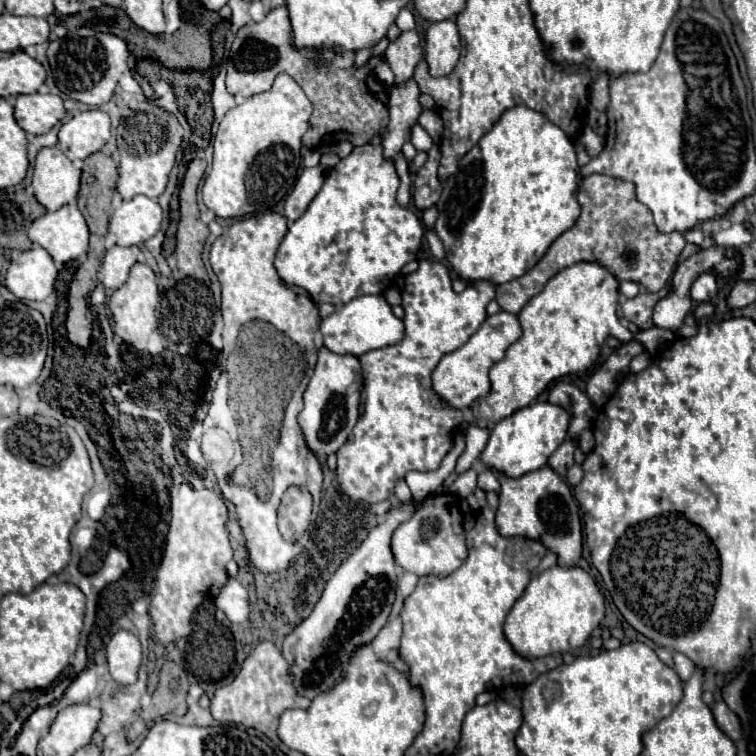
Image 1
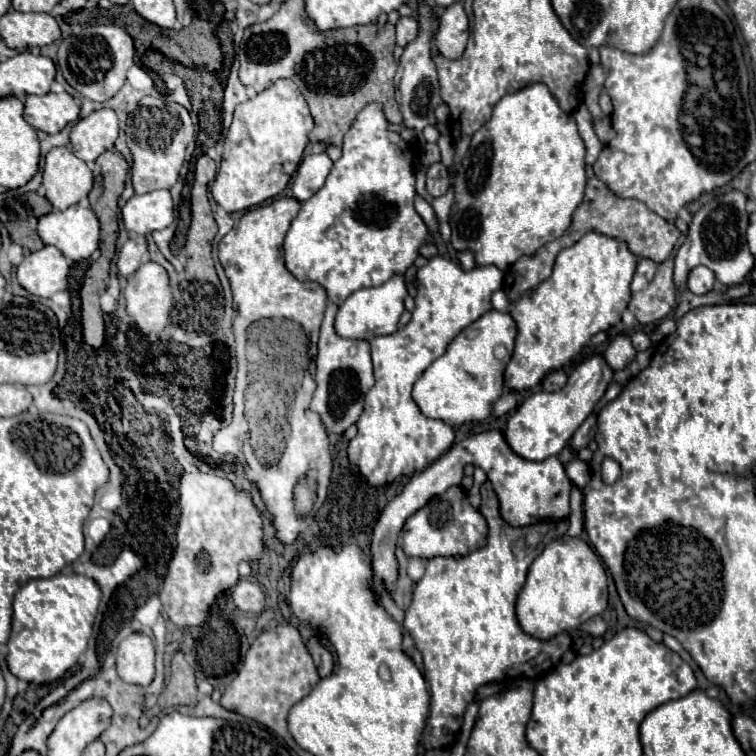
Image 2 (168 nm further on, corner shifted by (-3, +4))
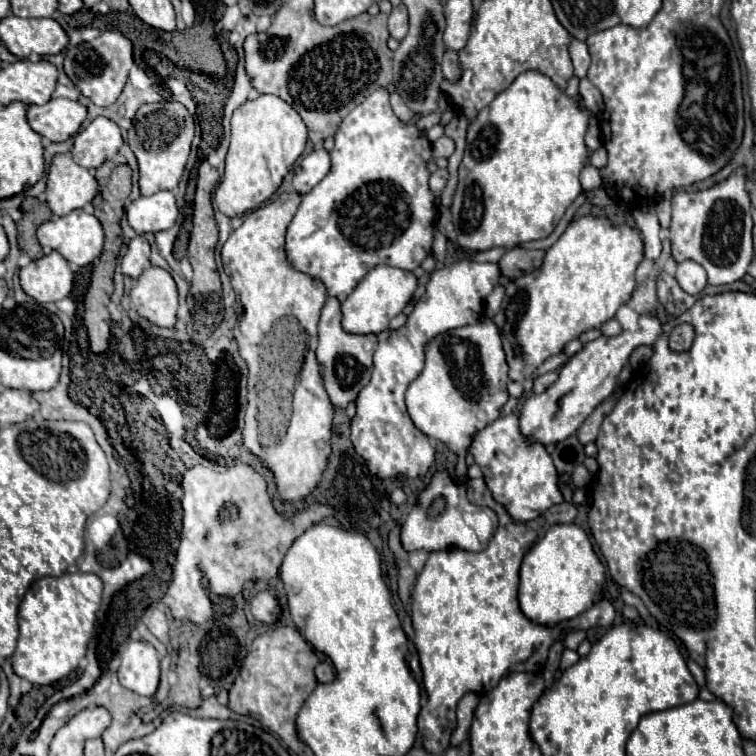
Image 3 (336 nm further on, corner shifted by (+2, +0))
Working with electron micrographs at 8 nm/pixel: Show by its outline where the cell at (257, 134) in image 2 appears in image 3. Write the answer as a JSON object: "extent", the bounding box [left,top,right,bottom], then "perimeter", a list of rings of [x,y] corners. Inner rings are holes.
{"extent":[213,95,307,217],"perimeter":[[[259,95],[253,101],[245,101],[233,113],[231,147],[229,147],[229,153],[227,153],[225,175],[223,175],[221,183],[217,185],[215,197],[213,197],[217,209],[227,217],[245,215],[245,213],[257,209],[263,201],[267,201],[277,191],[283,177],[291,171],[293,163],[305,151],[305,145],[307,145],[307,127],[303,123],[303,119],[299,117],[299,113],[289,103],[285,103],[277,95]]]}

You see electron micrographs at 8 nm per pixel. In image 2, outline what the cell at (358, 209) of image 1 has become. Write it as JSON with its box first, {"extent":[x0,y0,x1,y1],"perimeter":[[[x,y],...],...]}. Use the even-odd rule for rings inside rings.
{"extent":[286,105,430,305],"perimeter":[[[366,105],[346,133],[342,157],[334,163],[324,187],[302,203],[286,233],[286,269],[298,281],[322,285],[336,305],[358,289],[402,275],[418,257],[418,247],[430,241],[428,227],[414,209],[414,195],[408,143],[388,131],[382,105]]]}

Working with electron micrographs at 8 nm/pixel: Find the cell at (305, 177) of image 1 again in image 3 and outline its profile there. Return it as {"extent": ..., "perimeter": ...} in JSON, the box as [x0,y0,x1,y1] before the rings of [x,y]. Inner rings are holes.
{"extent":[293,149,329,195],"perimeter":[[[325,149],[311,151],[299,163],[299,169],[293,173],[293,187],[299,195],[309,193],[327,173],[329,173],[329,153]]]}

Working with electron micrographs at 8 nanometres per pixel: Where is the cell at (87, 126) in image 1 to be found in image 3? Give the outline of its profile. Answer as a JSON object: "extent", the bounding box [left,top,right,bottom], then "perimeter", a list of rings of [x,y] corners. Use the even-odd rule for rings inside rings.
{"extent":[71,117,123,169],"perimeter":[[[97,117],[75,135],[75,147],[71,153],[77,165],[97,169],[105,161],[113,159],[121,145],[123,137],[119,127],[107,117]]]}

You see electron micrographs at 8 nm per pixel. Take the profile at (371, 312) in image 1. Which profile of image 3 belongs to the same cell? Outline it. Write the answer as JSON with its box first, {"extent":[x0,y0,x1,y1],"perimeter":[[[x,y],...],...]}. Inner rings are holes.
{"extent":[341,267,417,333],"perimeter":[[[373,267],[355,287],[355,291],[341,303],[343,311],[343,329],[349,333],[381,333],[387,329],[389,321],[397,317],[405,305],[411,301],[417,289],[417,277],[411,271],[403,271],[397,267]]]}

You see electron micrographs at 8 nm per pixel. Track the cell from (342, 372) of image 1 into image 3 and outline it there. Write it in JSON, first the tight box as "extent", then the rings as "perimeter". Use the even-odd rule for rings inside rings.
{"extent":[317,297,377,407],"perimeter":[[[329,297],[321,321],[319,321],[319,345],[317,359],[325,367],[323,379],[325,389],[335,407],[345,407],[349,401],[355,401],[359,391],[369,383],[373,373],[373,351],[375,351],[377,335],[351,335],[341,327],[341,303],[335,297]]]}

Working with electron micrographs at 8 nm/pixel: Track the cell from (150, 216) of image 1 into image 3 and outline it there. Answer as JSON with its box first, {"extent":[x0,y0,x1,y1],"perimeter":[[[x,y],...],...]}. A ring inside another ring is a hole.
{"extent":[125,191,179,233],"perimeter":[[[159,191],[151,197],[139,197],[125,207],[125,213],[129,225],[137,233],[155,233],[169,229],[179,217],[175,195],[171,191]]]}

